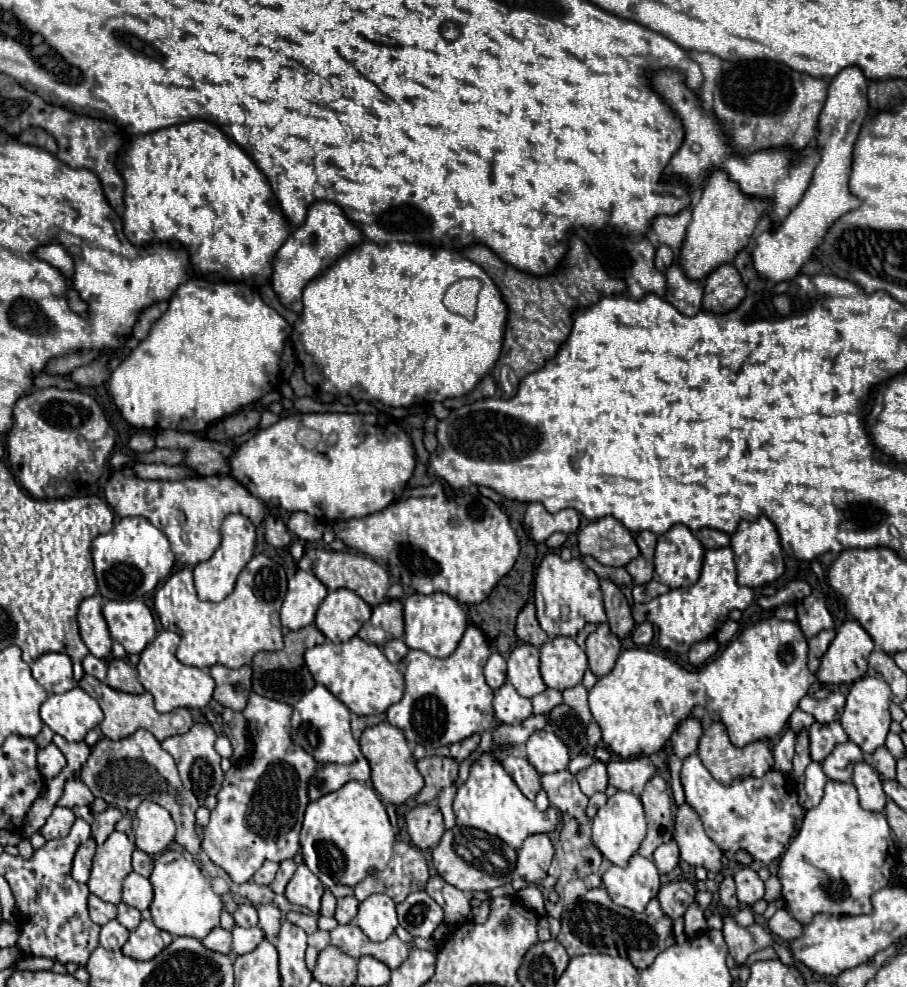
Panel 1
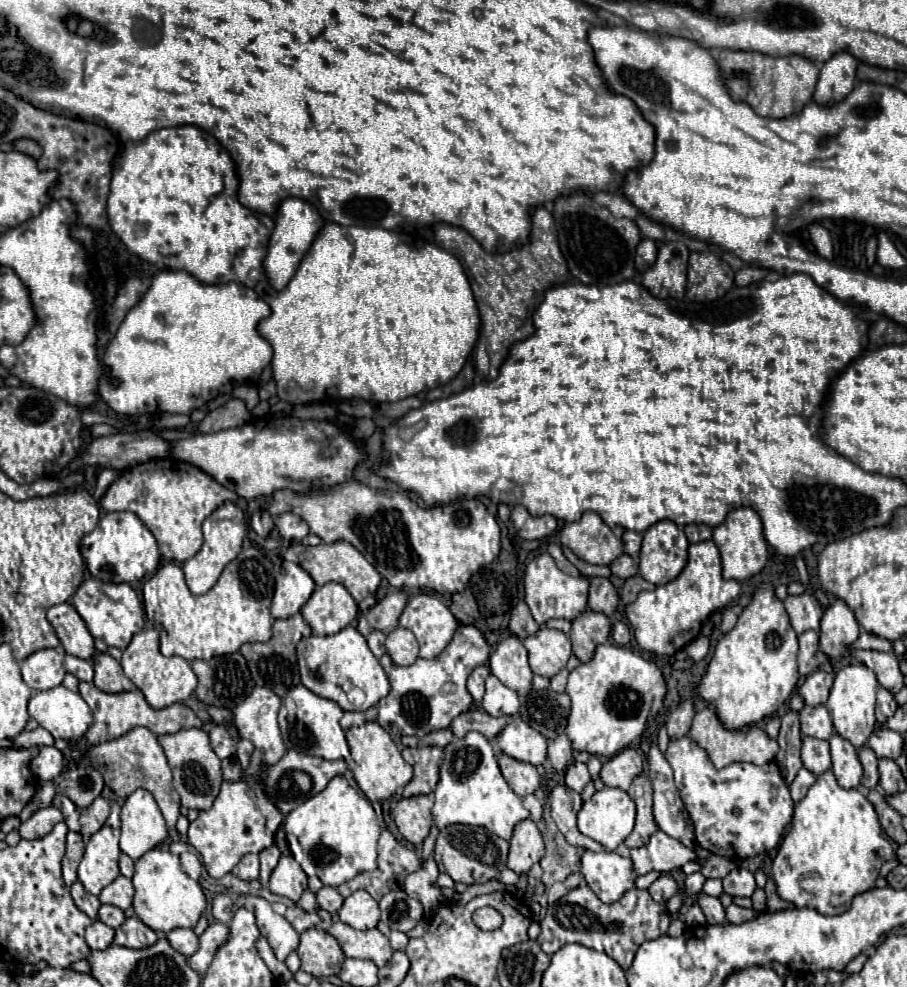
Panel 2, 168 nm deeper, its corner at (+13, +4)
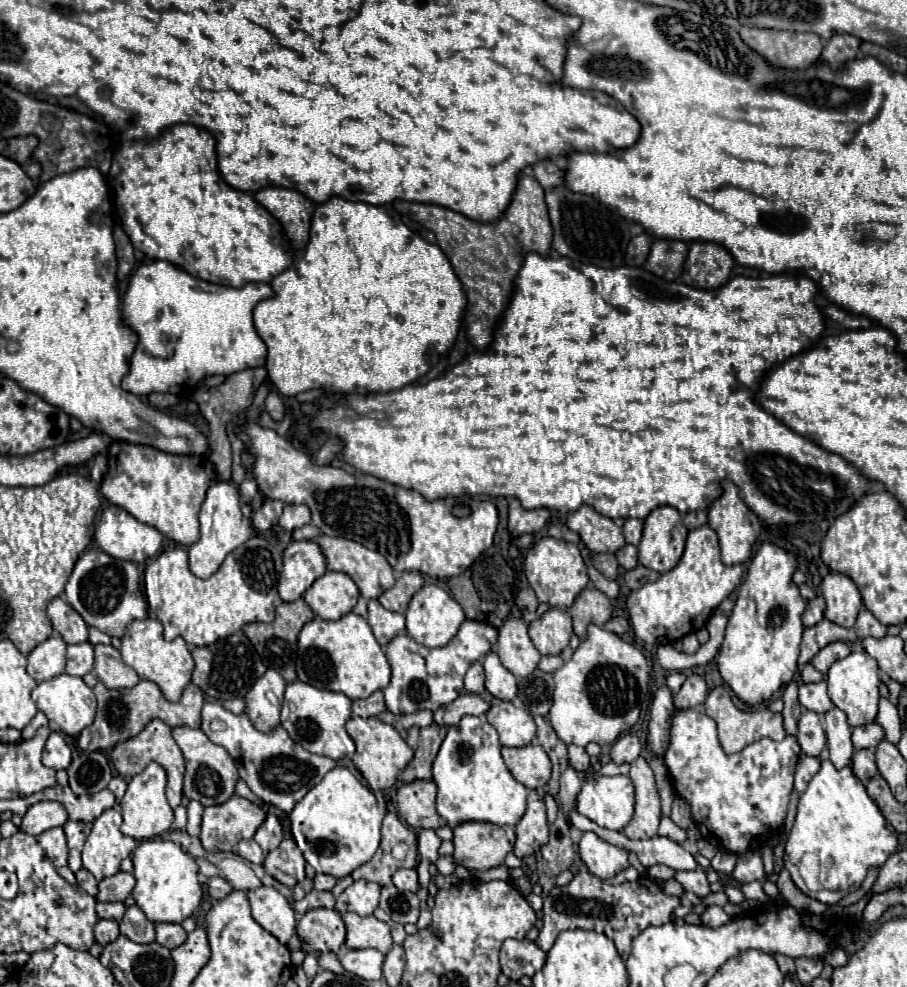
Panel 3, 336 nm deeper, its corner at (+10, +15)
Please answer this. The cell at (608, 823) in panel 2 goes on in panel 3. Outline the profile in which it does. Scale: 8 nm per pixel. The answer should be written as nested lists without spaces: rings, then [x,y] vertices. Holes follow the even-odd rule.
[[[598,775],[582,783],[576,811],[600,827],[622,831],[634,815],[634,785],[626,775]]]

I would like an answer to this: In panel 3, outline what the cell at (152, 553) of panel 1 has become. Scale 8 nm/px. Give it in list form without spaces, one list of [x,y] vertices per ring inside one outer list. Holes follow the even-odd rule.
[[[110,505],[104,509],[98,525],[96,525],[96,533],[94,533],[96,543],[100,545],[100,549],[116,559],[128,559],[134,563],[144,563],[146,559],[154,557],[156,553],[160,553],[162,549],[162,533],[138,519],[134,519],[128,511],[124,511],[118,505]]]

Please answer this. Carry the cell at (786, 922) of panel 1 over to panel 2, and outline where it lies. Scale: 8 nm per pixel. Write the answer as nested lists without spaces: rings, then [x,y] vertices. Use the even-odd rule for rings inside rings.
[[[731,904],[725,912],[727,912],[727,920],[733,924],[743,924],[743,922],[755,920],[759,916],[759,912],[755,908],[739,908],[737,904]]]

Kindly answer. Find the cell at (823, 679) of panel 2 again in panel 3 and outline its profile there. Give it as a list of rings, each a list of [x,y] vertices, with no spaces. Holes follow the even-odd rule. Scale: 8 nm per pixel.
[[[834,641],[834,643],[828,643],[826,647],[822,647],[822,649],[818,651],[818,655],[812,659],[812,665],[816,665],[816,669],[820,669],[822,673],[826,673],[834,661],[846,657],[848,653],[850,653],[848,643],[844,643],[844,641]]]

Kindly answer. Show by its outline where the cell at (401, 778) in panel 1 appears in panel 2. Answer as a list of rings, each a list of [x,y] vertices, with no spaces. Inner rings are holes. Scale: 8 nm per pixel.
[[[365,722],[363,726],[349,728],[345,734],[351,756],[357,764],[357,768],[353,768],[355,782],[371,802],[391,798],[397,792],[397,788],[403,788],[413,778],[413,768],[403,760],[391,736],[377,722]]]

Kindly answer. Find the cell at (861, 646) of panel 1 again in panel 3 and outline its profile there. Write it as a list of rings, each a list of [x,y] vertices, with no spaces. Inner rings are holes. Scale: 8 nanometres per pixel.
[[[828,573],[822,579],[822,597],[826,601],[826,617],[838,625],[852,627],[862,605],[856,583],[842,573]]]

